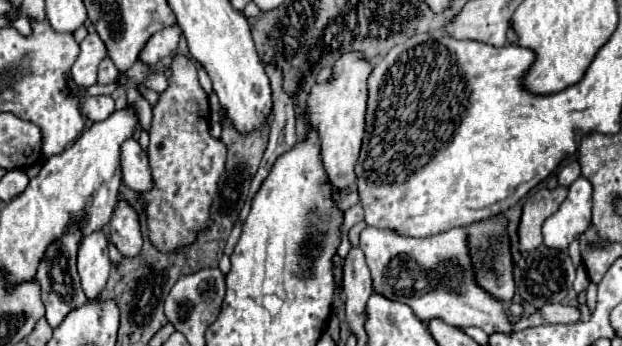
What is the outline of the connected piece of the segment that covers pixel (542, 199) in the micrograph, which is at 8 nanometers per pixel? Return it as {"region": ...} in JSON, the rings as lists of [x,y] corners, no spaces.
{"region":[[[557,186],[555,189],[543,188],[527,199],[519,223],[521,251],[533,251],[542,244],[542,225],[547,217],[557,212],[567,193],[568,188],[563,186]]]}

